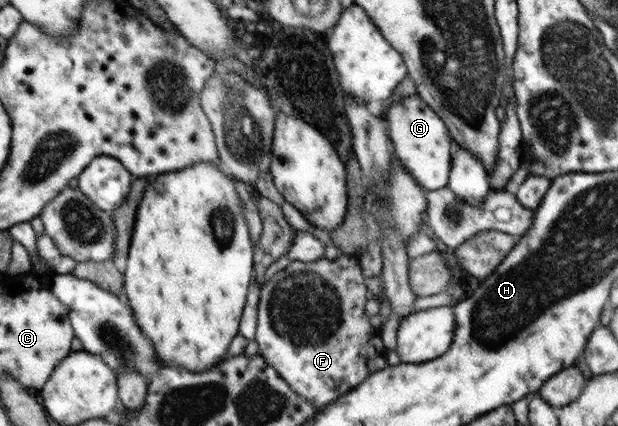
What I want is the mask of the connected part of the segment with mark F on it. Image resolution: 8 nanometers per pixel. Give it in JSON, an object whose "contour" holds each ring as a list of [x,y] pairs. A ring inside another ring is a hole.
{"contour":[[[340,253],[334,260],[324,257],[314,262],[292,261],[286,268],[279,270],[270,281],[264,282],[261,286],[258,305],[258,325],[254,338],[256,344],[260,347],[260,355],[267,360],[268,364],[276,369],[276,372],[290,385],[290,388],[296,391],[296,394],[299,394],[310,402],[310,404],[314,404],[318,408],[326,407],[327,404],[333,403],[340,396],[350,392],[353,388],[364,382],[372,373],[382,370],[388,365],[386,359],[388,351],[384,349],[380,333],[372,328],[370,318],[366,315],[366,311],[364,311],[364,305],[368,300],[367,294],[369,293],[369,290],[366,288],[365,279],[356,257]]]}

